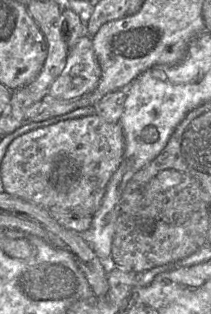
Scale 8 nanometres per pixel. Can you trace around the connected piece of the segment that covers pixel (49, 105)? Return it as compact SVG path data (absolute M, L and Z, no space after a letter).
M87 94L73 100L60 100L46 96L31 105L25 111L25 122L41 122L49 118L64 115L75 109L94 106L100 100L97 94Z

